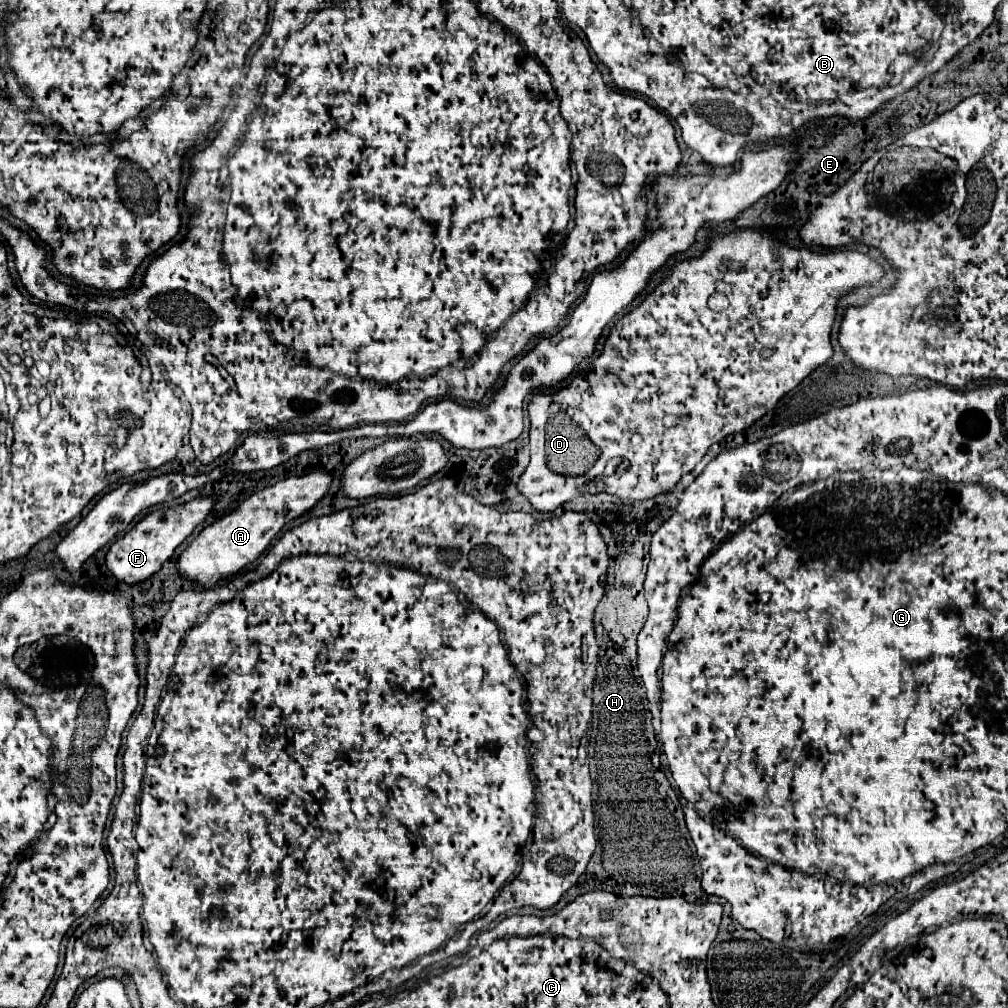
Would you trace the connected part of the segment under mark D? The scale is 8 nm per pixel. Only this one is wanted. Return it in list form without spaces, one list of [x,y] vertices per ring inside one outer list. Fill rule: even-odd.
[[[740,228],[740,230],[734,230],[730,234],[712,234],[706,242],[706,250],[698,258],[688,258],[688,260],[682,260],[682,262],[674,264],[668,270],[668,274],[662,278],[662,282],[644,298],[644,302],[640,306],[636,306],[634,310],[630,310],[626,316],[622,316],[612,326],[600,356],[594,358],[592,364],[588,364],[584,370],[580,370],[578,376],[574,380],[570,380],[558,392],[554,392],[554,394],[534,394],[530,398],[530,404],[528,404],[529,419],[532,422],[529,432],[530,464],[524,470],[524,474],[520,476],[518,490],[530,500],[530,504],[536,510],[542,510],[542,512],[552,512],[560,504],[568,502],[570,498],[580,496],[582,486],[584,486],[584,494],[606,492],[606,494],[614,494],[614,496],[624,498],[624,500],[648,500],[648,498],[654,498],[658,494],[674,492],[678,480],[686,472],[694,470],[694,466],[702,460],[702,456],[706,454],[706,450],[714,442],[720,442],[728,434],[750,428],[764,414],[768,414],[786,392],[796,388],[796,356],[800,356],[800,362],[802,362],[802,380],[810,372],[814,372],[818,366],[822,366],[826,360],[832,358],[834,350],[832,350],[832,344],[830,344],[830,332],[832,332],[832,326],[834,326],[834,320],[836,320],[838,300],[842,296],[854,292],[860,286],[876,284],[882,276],[884,276],[884,268],[874,258],[870,258],[868,254],[854,252],[854,250],[812,252],[808,248],[790,248],[788,244],[780,242],[772,230],[764,232],[764,228],[758,228],[758,230]],[[722,258],[730,258],[730,260],[740,258],[742,264],[746,266],[746,272],[730,272],[730,270],[724,272],[724,268],[720,268]],[[714,292],[722,292],[730,300],[730,306],[726,310],[714,312],[714,310],[708,308],[706,302]],[[766,348],[774,348],[774,350],[772,350],[772,354],[768,354],[764,358],[762,354],[764,354]]]

